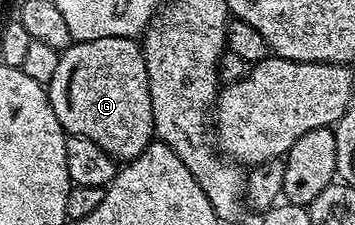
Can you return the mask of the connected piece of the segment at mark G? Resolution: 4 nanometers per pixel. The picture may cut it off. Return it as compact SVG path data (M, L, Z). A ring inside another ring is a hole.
M106 37L70 44L60 52L57 71L46 90L63 132L93 139L116 162L132 161L155 137L143 47L136 38Z

